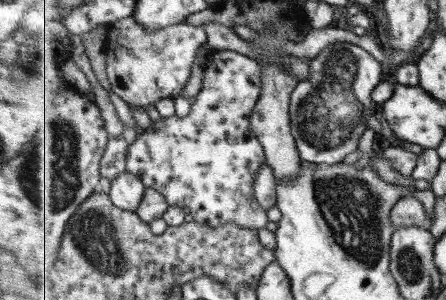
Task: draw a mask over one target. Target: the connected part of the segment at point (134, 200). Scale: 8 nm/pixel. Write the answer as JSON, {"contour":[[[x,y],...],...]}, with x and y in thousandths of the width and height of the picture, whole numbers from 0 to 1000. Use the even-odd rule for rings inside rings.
{"contour":[[[283,573],[249,603],[244,653],[256,680],[276,700],[305,707],[318,677],[327,630],[323,610],[305,583]]]}

